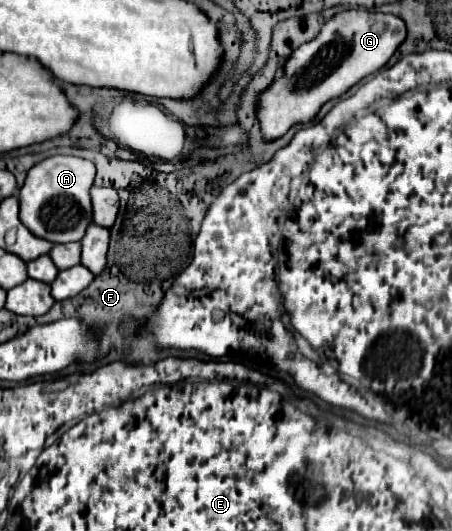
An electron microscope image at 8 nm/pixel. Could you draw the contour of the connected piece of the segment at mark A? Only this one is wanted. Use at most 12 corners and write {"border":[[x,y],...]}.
{"border":[[71,155],[29,169],[19,219],[51,243],[93,223],[95,165]]}

